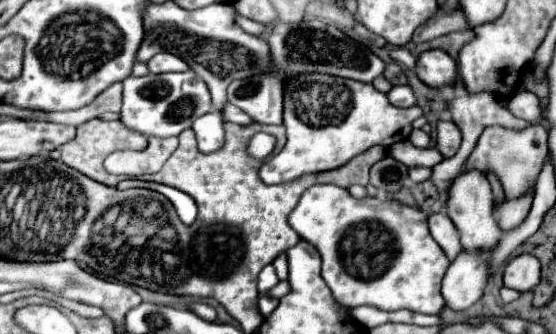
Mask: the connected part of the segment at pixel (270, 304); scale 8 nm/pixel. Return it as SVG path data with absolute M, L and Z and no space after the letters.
M261 295L259 297L259 303L257 303L257 309L259 309L259 313L263 315L263 317L269 317L269 313L277 307L277 299L271 299L271 297L267 297L267 295Z

